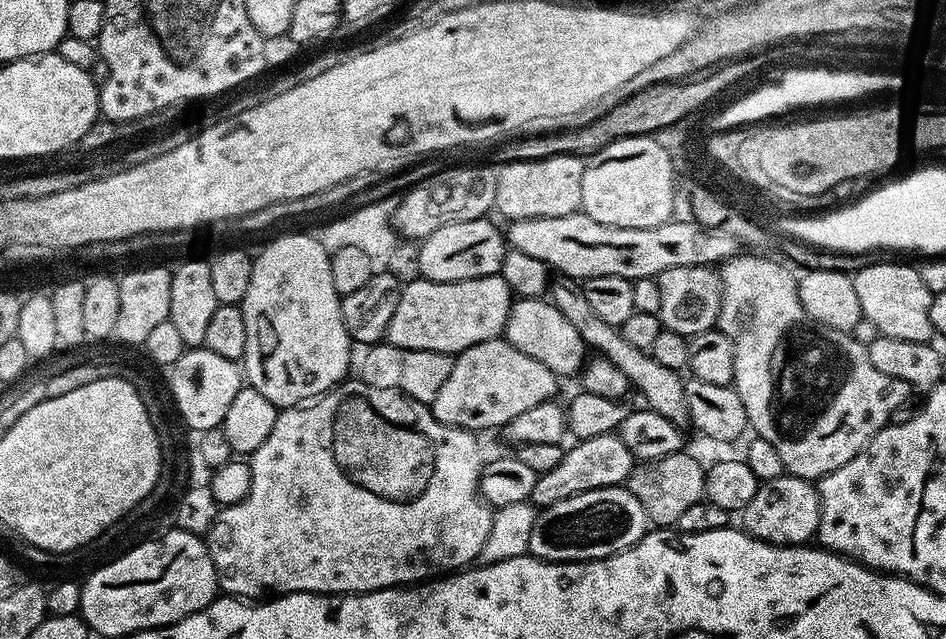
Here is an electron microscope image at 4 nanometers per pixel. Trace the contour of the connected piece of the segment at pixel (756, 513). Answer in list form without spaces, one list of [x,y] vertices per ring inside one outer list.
[[[782,475],[763,481],[757,487],[754,498],[746,502],[742,510],[743,531],[767,544],[777,544],[783,548],[804,546],[815,537],[820,517],[820,493],[811,480],[797,476]]]

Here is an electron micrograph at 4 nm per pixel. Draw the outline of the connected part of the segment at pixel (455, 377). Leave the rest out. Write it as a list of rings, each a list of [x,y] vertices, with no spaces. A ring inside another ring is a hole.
[[[497,338],[470,346],[453,359],[450,374],[430,407],[434,418],[446,426],[500,430],[510,418],[518,418],[525,410],[553,399],[557,395],[556,384],[558,377],[546,370],[538,358],[530,358],[530,354],[522,354],[507,339]]]

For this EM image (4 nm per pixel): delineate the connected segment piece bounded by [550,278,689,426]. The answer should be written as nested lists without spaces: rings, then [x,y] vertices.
[[[560,278],[557,281],[557,284],[555,281],[550,288],[551,303],[555,304],[559,312],[566,314],[570,326],[574,326],[574,330],[578,330],[578,334],[584,339],[585,345],[591,351],[593,348],[596,351],[593,353],[599,354],[603,359],[614,362],[614,366],[618,366],[618,370],[622,370],[622,374],[626,374],[629,385],[635,391],[636,388],[640,391],[640,396],[644,399],[643,403],[647,407],[652,408],[658,414],[662,414],[662,418],[668,418],[670,422],[681,426],[687,425],[689,419],[686,410],[684,380],[681,373],[666,370],[666,366],[654,362],[651,354],[638,350],[638,346],[626,342],[626,338],[622,338],[622,334],[618,331],[617,325],[602,322],[602,318],[598,318],[598,314],[594,314],[590,302],[586,302],[583,287],[578,286],[577,281],[571,278]]]

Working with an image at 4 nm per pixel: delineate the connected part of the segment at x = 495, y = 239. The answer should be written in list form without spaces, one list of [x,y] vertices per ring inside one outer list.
[[[491,219],[456,220],[434,230],[420,244],[420,275],[434,282],[458,282],[494,276],[501,271],[506,253],[506,236],[491,224]]]

